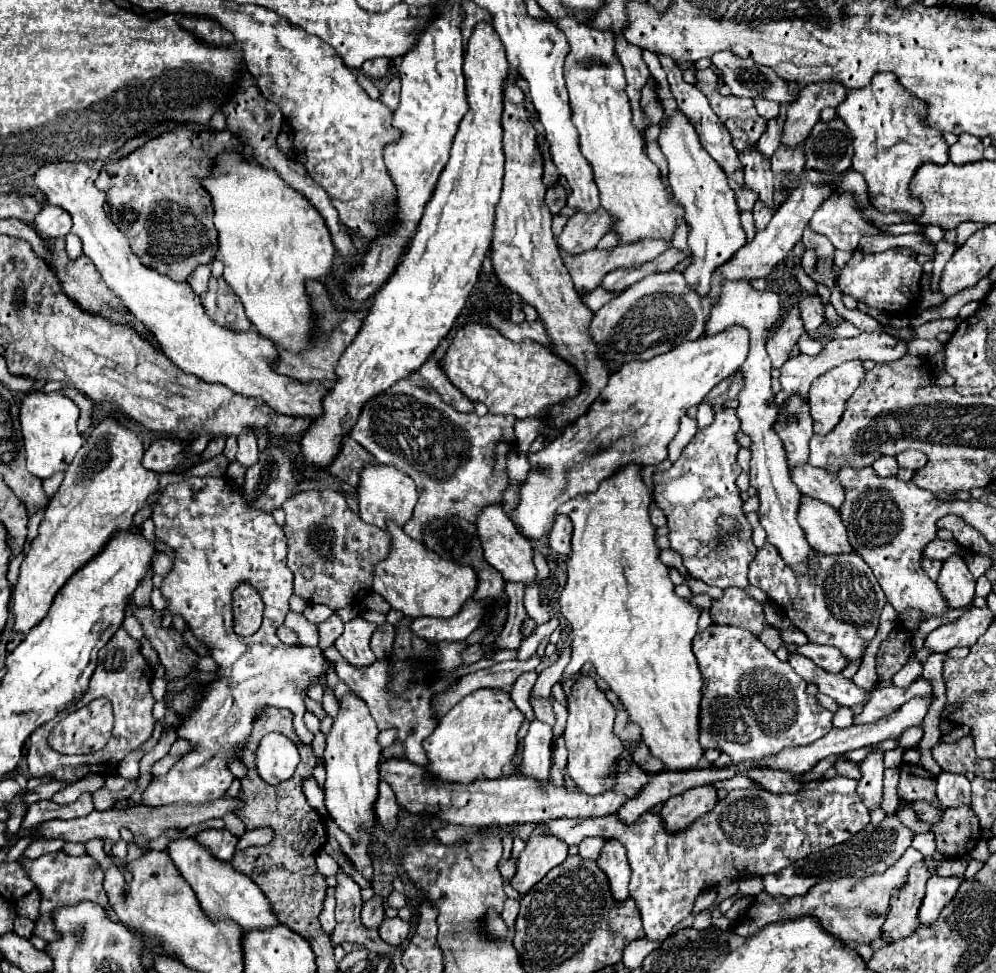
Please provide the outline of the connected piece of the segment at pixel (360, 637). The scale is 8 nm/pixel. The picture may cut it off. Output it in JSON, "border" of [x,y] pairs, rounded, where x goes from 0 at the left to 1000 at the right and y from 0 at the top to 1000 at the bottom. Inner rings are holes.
{"border":[[[355,635],[347,639],[345,652],[337,658],[335,664],[349,682],[357,687],[371,684],[378,678],[378,674],[371,668],[371,654],[376,647],[378,641],[371,641],[365,635]]]}

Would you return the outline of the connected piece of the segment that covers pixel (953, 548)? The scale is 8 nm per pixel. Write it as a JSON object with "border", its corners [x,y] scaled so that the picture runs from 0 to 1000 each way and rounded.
{"border":[[[940,553],[940,555],[936,555],[936,557],[930,561],[928,571],[938,573],[938,576],[950,576],[952,571],[960,569],[962,565],[964,565],[964,561],[962,561],[960,555],[952,555],[952,557],[950,557],[950,555]]]}

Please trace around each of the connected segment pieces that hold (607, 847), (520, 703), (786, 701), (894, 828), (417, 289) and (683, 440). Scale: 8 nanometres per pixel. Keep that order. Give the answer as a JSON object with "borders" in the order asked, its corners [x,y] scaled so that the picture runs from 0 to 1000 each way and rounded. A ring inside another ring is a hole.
{"borders":[[[[608,863],[598,886],[612,904],[614,921],[622,927],[629,925],[631,923],[631,906],[633,906],[633,888],[629,882],[629,872],[620,863]]],[[[528,691],[528,693],[524,693],[524,695],[516,701],[516,705],[514,705],[514,709],[512,709],[512,715],[514,715],[516,724],[518,724],[518,726],[526,732],[526,736],[528,736],[528,738],[526,738],[526,744],[524,744],[524,748],[522,748],[522,752],[520,752],[520,758],[522,758],[522,761],[528,756],[530,746],[532,746],[532,742],[536,740],[536,732],[534,732],[534,726],[532,726],[530,715],[532,715],[532,709],[534,709],[538,697],[540,697],[538,691]]],[[[715,641],[697,654],[695,666],[707,697],[703,719],[703,765],[707,771],[719,769],[731,775],[735,783],[743,783],[749,779],[773,777],[791,767],[813,765],[833,752],[835,732],[825,728],[821,719],[809,711],[809,701],[791,680],[781,678],[753,647]]],[[[896,837],[890,839],[882,849],[871,847],[861,857],[857,857],[857,861],[841,869],[805,882],[781,898],[767,900],[767,911],[769,917],[775,921],[801,921],[801,919],[809,919],[809,915],[813,915],[825,904],[837,904],[845,900],[869,902],[873,898],[888,898],[894,890],[898,890],[898,886],[902,886],[902,882],[906,882],[910,872],[916,869],[916,863],[918,863],[918,855],[912,849],[908,849],[900,837]]],[[[484,23],[476,29],[474,39],[470,43],[470,53],[466,58],[466,78],[468,78],[468,95],[472,113],[462,125],[462,132],[456,140],[452,164],[442,179],[440,191],[434,199],[434,206],[428,212],[428,218],[422,226],[422,234],[414,245],[410,259],[400,271],[398,280],[392,288],[380,298],[369,319],[369,325],[363,331],[361,341],[355,351],[345,360],[343,368],[337,374],[337,393],[331,405],[325,409],[323,430],[315,430],[311,440],[303,446],[301,467],[305,473],[305,481],[321,483],[335,475],[339,462],[343,460],[343,450],[351,446],[363,417],[376,409],[378,405],[390,401],[396,393],[410,388],[416,380],[420,380],[430,366],[438,360],[444,347],[450,345],[456,329],[464,321],[474,290],[480,288],[484,269],[492,257],[494,249],[494,230],[496,230],[496,212],[502,203],[504,181],[506,181],[506,156],[504,156],[504,86],[510,80],[510,64],[506,55],[506,47],[492,23]]],[[[685,428],[685,430],[683,430],[683,440],[681,440],[679,448],[677,448],[675,454],[673,454],[673,473],[675,473],[675,475],[683,469],[685,458],[689,458],[689,456],[695,452],[695,448],[699,446],[699,442],[701,442],[699,430],[691,430],[691,428]]]]}

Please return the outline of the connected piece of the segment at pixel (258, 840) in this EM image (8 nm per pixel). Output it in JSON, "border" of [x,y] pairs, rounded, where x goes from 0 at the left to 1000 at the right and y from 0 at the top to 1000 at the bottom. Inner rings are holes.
{"border":[[[261,851],[261,853],[245,855],[245,857],[241,859],[241,863],[239,863],[239,874],[245,874],[245,872],[249,872],[249,869],[263,869],[263,867],[269,867],[273,859],[275,859],[275,857],[273,857],[273,853],[269,853],[269,851],[267,851],[267,853]]]}

